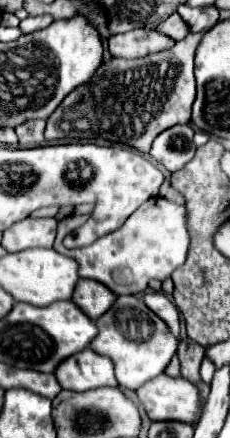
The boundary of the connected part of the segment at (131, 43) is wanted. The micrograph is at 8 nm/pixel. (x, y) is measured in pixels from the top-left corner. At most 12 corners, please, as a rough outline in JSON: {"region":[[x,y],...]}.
{"region":[[141,27],[109,37],[121,59],[143,59],[175,45],[169,35]]}

